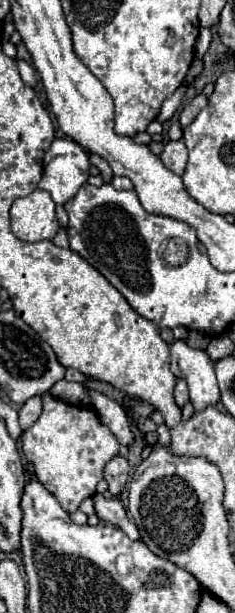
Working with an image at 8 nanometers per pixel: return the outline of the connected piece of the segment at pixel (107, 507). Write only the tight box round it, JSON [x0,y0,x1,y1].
[93,493,139,539]

